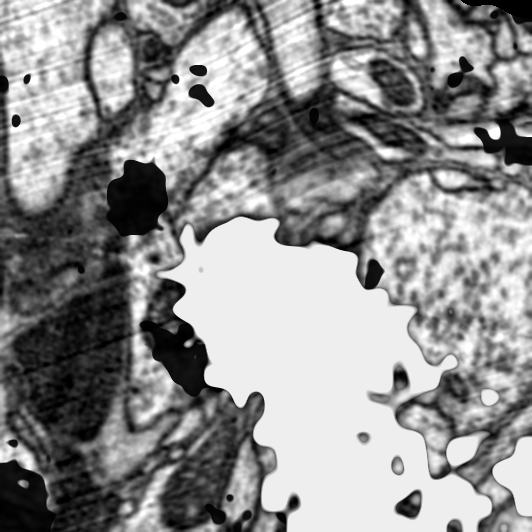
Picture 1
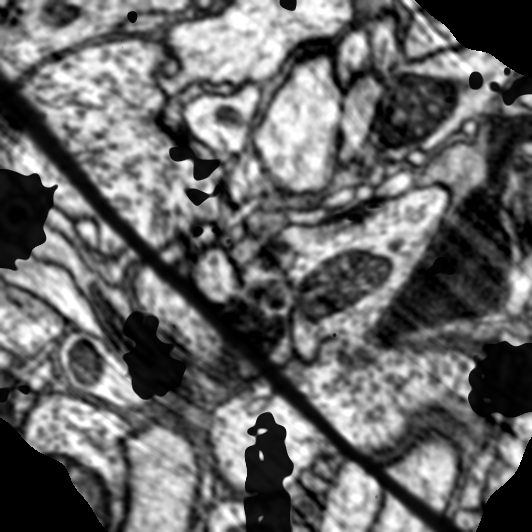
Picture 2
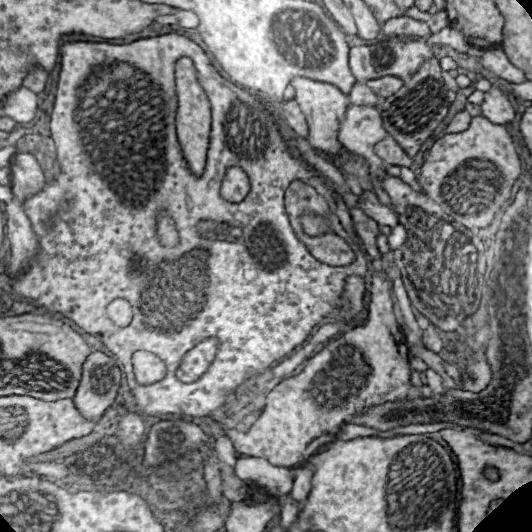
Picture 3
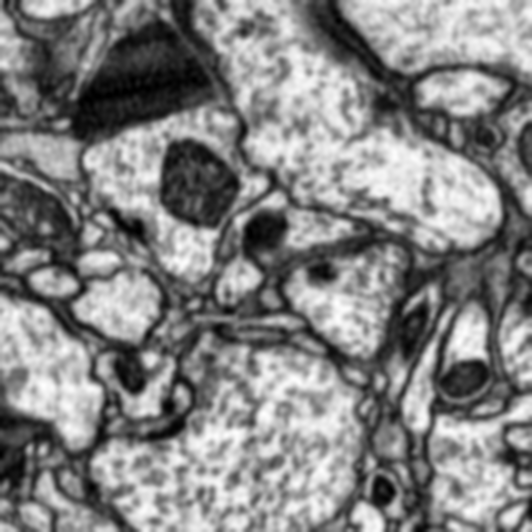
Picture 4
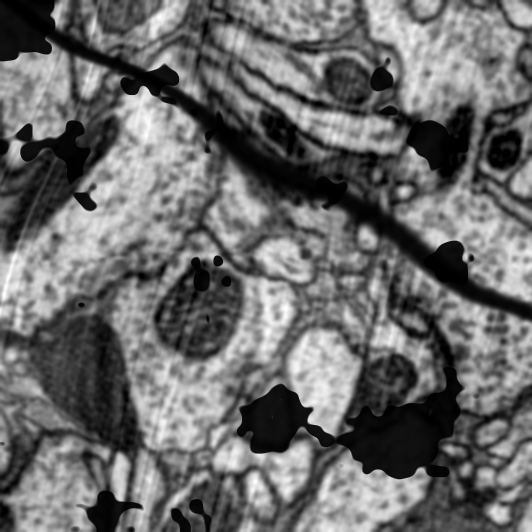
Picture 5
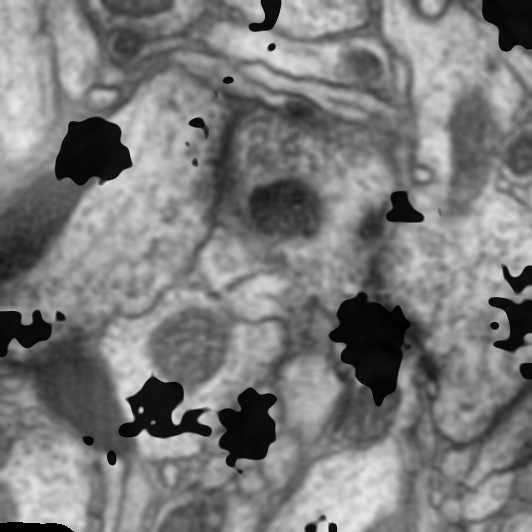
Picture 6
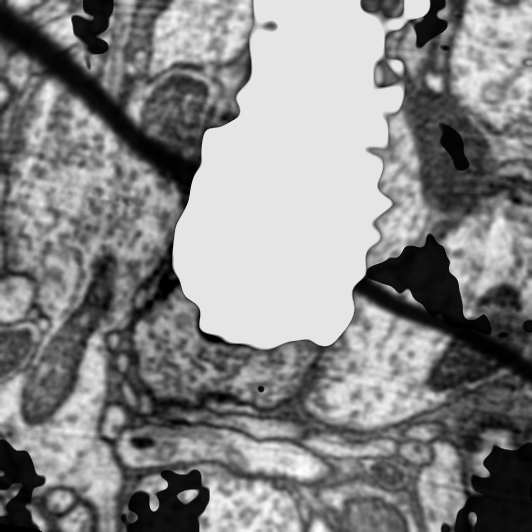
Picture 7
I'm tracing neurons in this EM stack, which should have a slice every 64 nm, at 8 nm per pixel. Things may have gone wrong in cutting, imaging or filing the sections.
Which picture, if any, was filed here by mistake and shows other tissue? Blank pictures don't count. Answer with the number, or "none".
3

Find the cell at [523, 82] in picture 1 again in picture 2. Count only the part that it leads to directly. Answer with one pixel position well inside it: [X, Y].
[25, 326]

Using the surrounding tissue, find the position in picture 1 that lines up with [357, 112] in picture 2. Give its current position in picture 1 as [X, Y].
[244, 465]

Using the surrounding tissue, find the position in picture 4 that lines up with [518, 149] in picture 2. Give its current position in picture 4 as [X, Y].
[13, 116]

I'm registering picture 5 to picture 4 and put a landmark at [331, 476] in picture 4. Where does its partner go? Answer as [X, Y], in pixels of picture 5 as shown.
[485, 215]

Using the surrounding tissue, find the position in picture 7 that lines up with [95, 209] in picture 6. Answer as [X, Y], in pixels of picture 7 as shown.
[433, 341]

